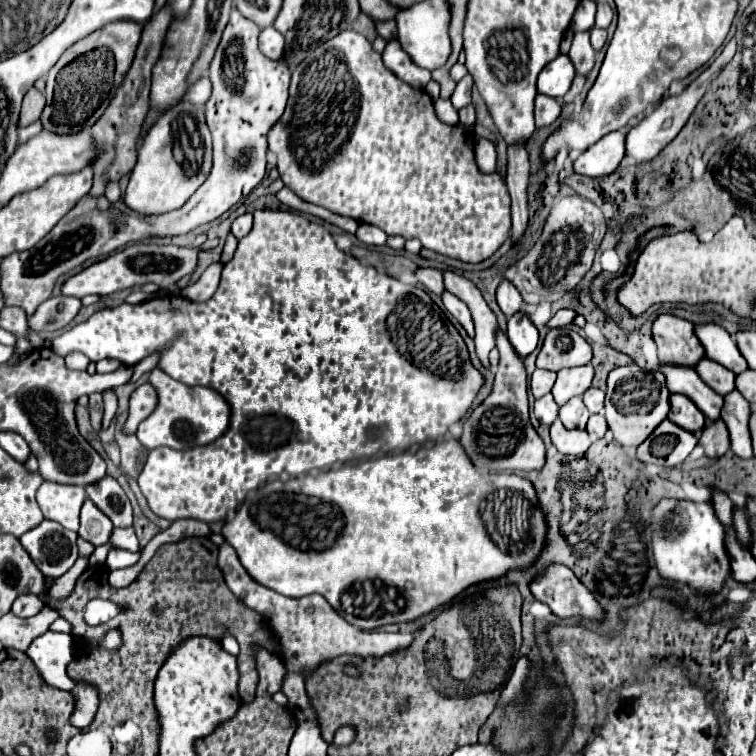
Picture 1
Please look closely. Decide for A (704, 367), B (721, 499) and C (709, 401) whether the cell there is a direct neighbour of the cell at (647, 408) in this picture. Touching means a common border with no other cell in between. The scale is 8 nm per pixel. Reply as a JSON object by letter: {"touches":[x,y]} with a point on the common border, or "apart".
{"A":"apart","B":"apart","C":{"touches":[665,380]}}

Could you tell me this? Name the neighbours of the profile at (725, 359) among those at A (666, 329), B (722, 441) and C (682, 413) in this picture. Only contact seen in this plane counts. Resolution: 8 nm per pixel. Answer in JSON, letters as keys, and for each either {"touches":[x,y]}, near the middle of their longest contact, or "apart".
{"A":{"touches":[700,341]},"B":"apart","C":"apart"}

